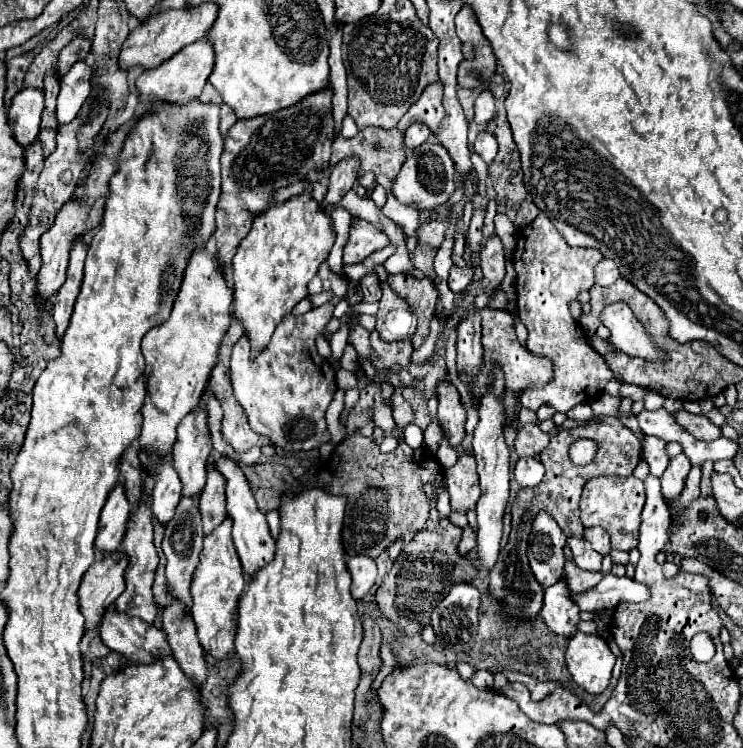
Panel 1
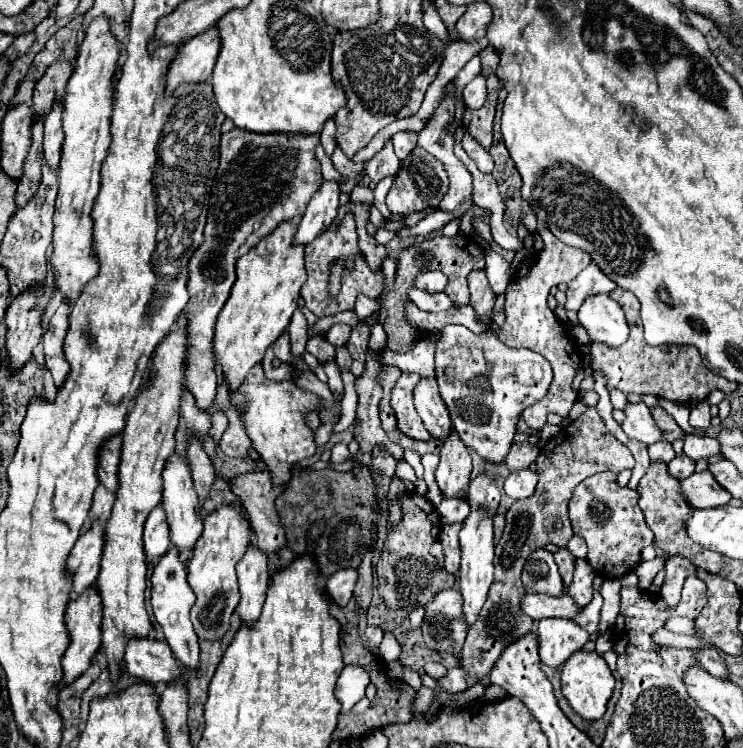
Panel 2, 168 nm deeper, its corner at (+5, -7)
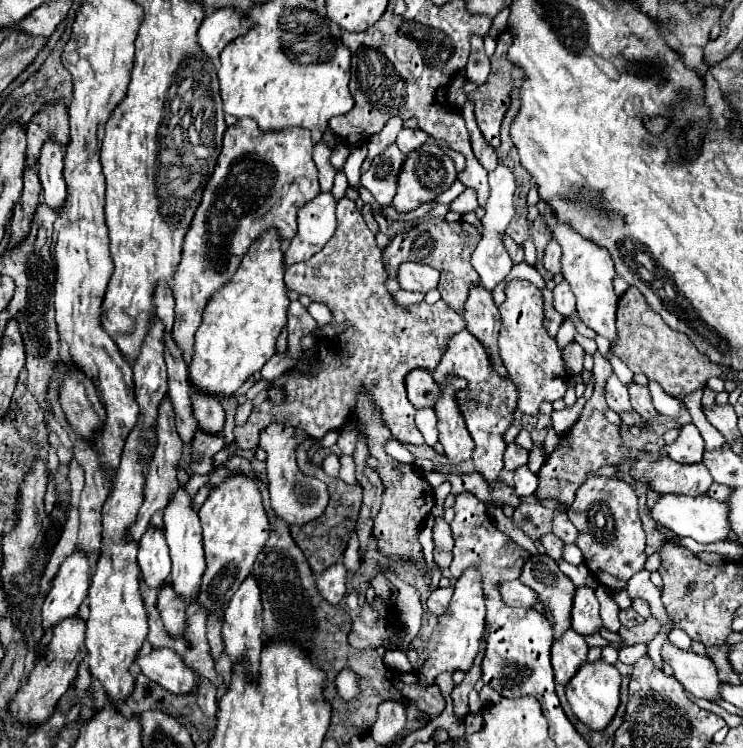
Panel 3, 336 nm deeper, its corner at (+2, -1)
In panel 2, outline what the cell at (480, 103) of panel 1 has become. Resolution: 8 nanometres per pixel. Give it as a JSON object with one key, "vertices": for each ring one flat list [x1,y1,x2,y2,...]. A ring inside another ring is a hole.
{"vertices":[[480,73,478,77,474,77,462,91,464,95,464,103,468,109,480,109,486,101,486,81,484,75]]}

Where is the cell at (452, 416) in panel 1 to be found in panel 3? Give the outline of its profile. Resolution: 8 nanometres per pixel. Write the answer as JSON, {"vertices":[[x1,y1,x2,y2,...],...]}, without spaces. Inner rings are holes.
{"vertices":[[427,369,411,371,411,375,407,375,405,379,405,385,407,385,407,397,417,409,435,407,435,403,441,397,437,383,431,379,431,373]]}

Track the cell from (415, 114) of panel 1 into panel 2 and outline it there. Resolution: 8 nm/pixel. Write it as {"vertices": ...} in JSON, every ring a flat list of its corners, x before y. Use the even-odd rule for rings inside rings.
{"vertices":[[386,143,386,147,382,151,378,151,368,163,366,163,366,175,378,183,382,177,394,177,394,173,400,167,400,159,394,153,392,143]]}

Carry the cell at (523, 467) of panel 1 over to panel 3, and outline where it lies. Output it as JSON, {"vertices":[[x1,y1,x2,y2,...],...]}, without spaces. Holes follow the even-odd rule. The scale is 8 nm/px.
{"vertices":[[519,467,515,471,515,493,519,497,527,497,527,495,533,495,537,491,537,475,527,467]]}

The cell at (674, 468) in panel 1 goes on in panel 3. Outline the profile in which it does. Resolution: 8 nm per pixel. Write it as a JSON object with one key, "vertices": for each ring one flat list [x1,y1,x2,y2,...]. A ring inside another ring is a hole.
{"vertices":[[693,423,683,425,675,443,665,445,669,457,681,465,693,465,703,459,703,439]]}

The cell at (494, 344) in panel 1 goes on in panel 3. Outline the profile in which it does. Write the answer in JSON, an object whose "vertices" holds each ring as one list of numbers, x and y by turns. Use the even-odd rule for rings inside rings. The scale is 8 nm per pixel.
{"vertices":[[467,329,449,337,447,349,445,349,437,369,433,369,433,379,437,385,447,383,451,377,461,377,467,381,467,387,459,389,455,393,455,399,457,399,459,411,465,419,465,425,475,441,475,451,473,451,475,469,491,483,499,477,499,473,503,469,503,453,507,447,503,437,505,437,505,431,513,423,513,413,517,409,517,399,519,399,519,387,513,383,513,379,509,375,503,377,493,369,487,349]]}

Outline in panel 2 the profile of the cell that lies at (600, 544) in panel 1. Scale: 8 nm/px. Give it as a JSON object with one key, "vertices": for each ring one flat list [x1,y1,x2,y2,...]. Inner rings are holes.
{"vertices":[[574,535,570,541,568,541,568,551,572,551,572,555,574,557,586,557,586,541,582,539,582,537,578,537,578,535]]}

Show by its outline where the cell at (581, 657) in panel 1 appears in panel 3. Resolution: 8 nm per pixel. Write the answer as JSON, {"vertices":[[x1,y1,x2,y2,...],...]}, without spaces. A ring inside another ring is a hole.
{"vertices":[[603,659,593,663,585,661,577,669,577,675,567,683,565,695,577,719,581,719,585,725,589,725,595,731,601,731,607,727,607,723,613,719,619,707,619,685,621,685,621,673,617,671,617,667,605,663]]}

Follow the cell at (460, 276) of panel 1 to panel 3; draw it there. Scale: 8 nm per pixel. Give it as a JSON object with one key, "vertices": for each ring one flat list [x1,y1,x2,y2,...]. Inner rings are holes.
{"vertices":[[403,263,399,267,399,283,407,291,421,291,427,293,435,289,439,283,439,271,423,263]]}

